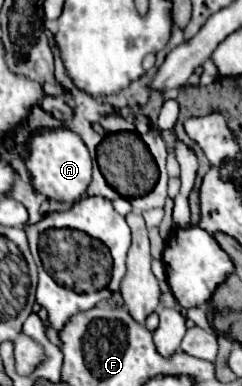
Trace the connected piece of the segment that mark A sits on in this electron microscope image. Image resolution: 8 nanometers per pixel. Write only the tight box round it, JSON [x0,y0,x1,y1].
[26,128,92,202]

